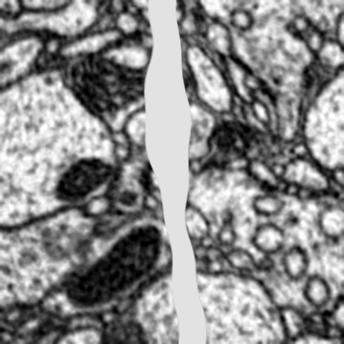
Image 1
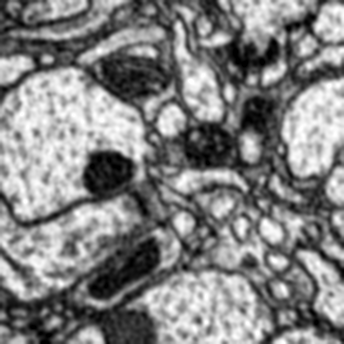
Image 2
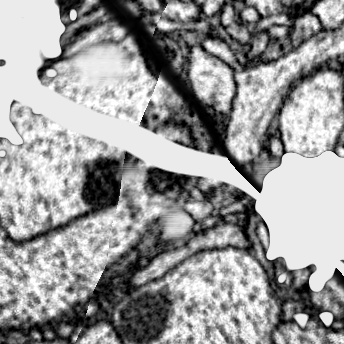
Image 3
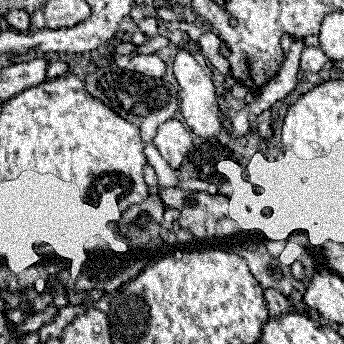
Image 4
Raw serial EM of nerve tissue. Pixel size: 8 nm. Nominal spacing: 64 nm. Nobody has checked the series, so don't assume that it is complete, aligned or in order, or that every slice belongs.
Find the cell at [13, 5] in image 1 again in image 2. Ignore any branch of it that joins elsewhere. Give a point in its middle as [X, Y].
[12, 8]

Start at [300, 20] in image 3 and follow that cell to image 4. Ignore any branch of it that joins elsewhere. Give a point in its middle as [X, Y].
[313, 60]

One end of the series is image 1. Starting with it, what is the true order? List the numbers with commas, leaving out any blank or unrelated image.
1, 4, 2, 3

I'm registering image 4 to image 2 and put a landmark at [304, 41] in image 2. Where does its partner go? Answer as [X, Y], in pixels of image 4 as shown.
[309, 56]

